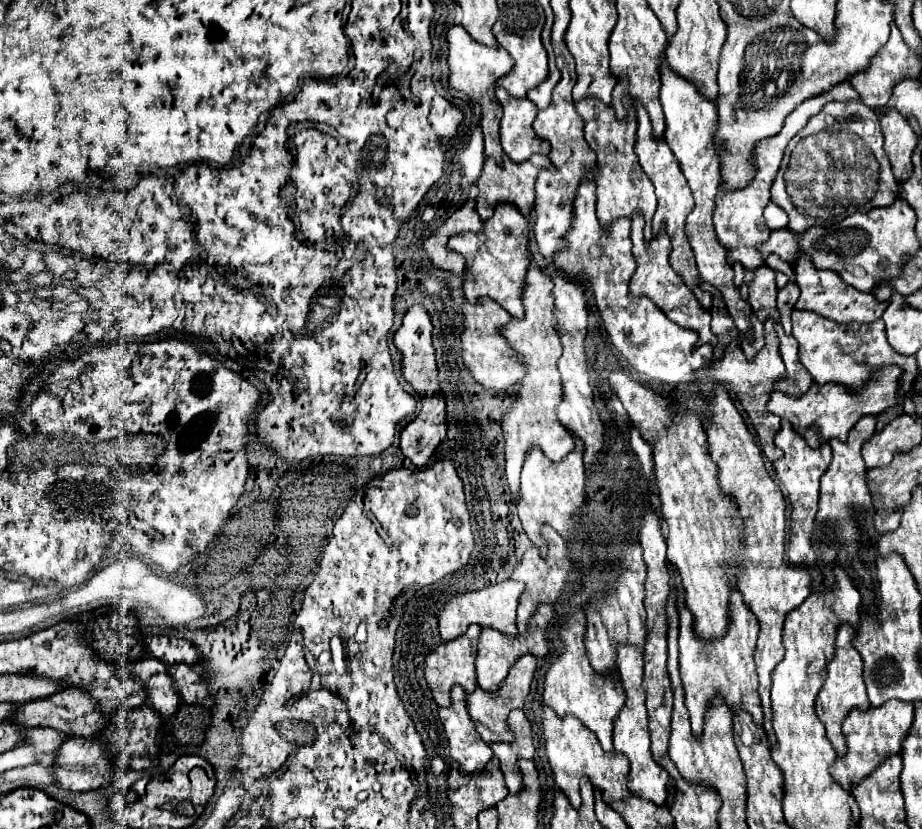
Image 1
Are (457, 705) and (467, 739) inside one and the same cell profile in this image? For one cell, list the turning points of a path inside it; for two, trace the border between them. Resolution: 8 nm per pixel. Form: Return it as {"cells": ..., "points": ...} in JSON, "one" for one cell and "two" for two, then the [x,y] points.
{"cells":"one","points":[[464,725]]}

